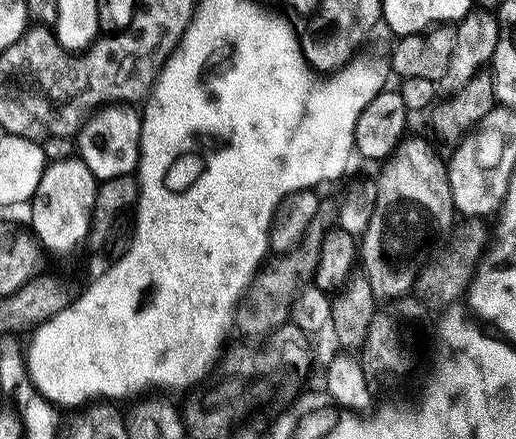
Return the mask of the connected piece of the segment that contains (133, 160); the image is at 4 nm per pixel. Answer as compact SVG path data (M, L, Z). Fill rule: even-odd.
M105 104L84 119L83 126L75 135L74 142L78 147L78 157L90 168L98 180L132 174L140 165L140 119L141 111L132 104Z

